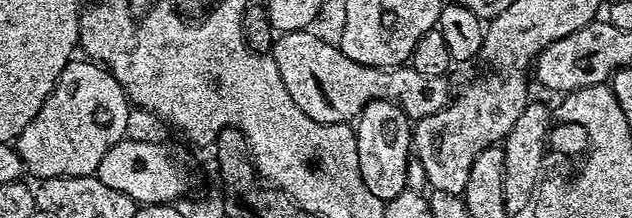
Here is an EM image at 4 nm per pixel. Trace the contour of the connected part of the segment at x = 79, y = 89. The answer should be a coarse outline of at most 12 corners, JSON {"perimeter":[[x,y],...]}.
{"perimeter":[[72,59],[16,139],[37,179],[89,177],[127,136],[110,70]]}

